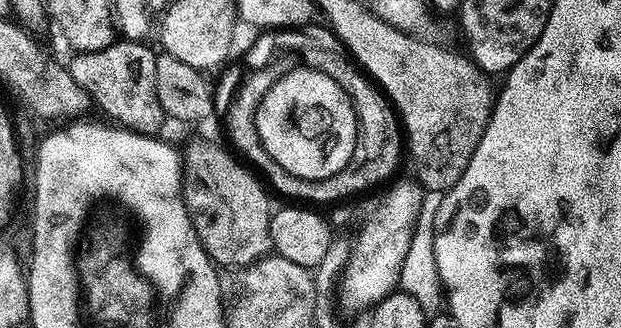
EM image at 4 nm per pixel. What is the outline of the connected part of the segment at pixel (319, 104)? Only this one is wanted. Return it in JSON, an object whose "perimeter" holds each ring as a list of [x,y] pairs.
{"perimeter":[[[298,65],[267,91],[257,108],[259,139],[273,160],[303,180],[323,180],[349,165],[357,146],[357,114],[331,76]]]}

